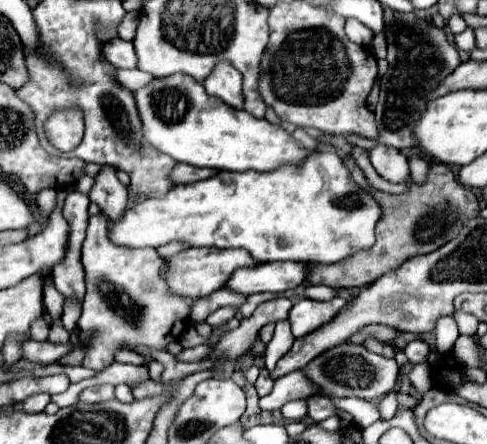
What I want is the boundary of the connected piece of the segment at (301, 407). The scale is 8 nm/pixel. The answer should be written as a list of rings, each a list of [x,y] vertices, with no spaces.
[[[306,399],[290,401],[288,402],[288,411],[284,411],[283,416],[291,421],[302,420],[307,416],[307,409],[308,405]]]

